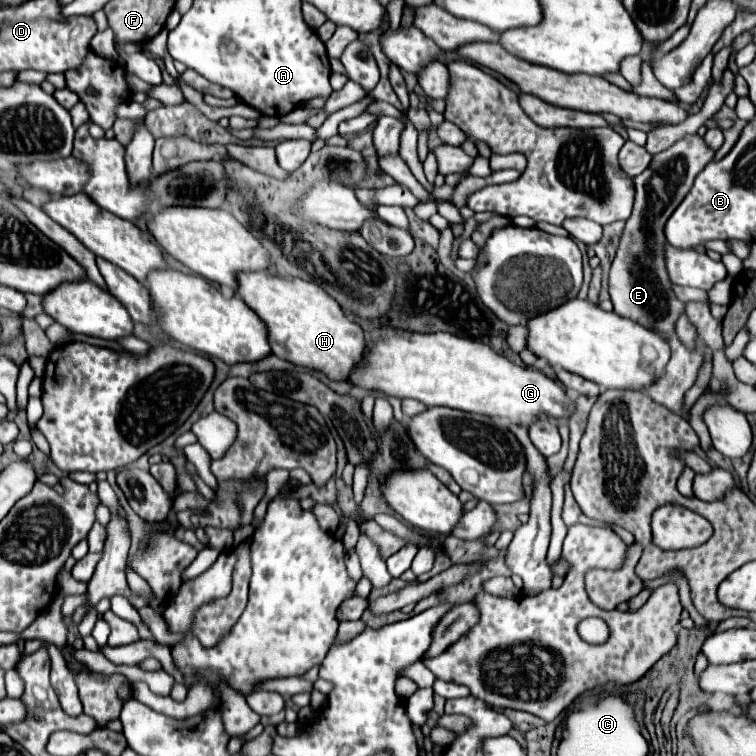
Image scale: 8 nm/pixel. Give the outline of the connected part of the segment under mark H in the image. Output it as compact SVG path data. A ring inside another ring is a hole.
M275 270L239 274L239 292L245 304L257 312L269 332L275 356L325 374L333 382L347 382L365 356L365 336L359 324L345 318L343 310L323 288L299 278L279 278Z

